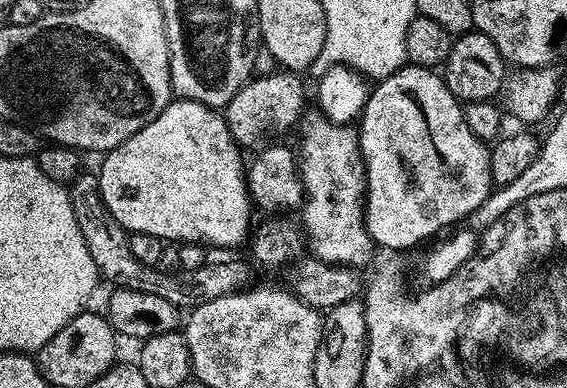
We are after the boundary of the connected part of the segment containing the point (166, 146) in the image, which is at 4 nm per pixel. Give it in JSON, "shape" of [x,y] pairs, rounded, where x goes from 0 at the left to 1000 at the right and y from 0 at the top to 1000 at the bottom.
{"shape":[[[333,255],[303,258],[268,314],[256,320],[256,330],[249,330],[233,356],[220,361],[210,379],[194,389],[183,405],[189,410],[183,412],[182,430],[171,438],[176,500],[182,508],[183,526],[190,531],[192,546],[231,603],[277,608],[295,629],[353,626],[365,639],[372,639],[372,634],[422,634],[434,613],[437,621],[446,593],[446,570],[443,572],[446,523],[436,479],[432,412],[429,418],[422,394],[425,394],[425,379],[406,345],[395,296],[384,281],[356,273],[353,263],[335,263]]]}

